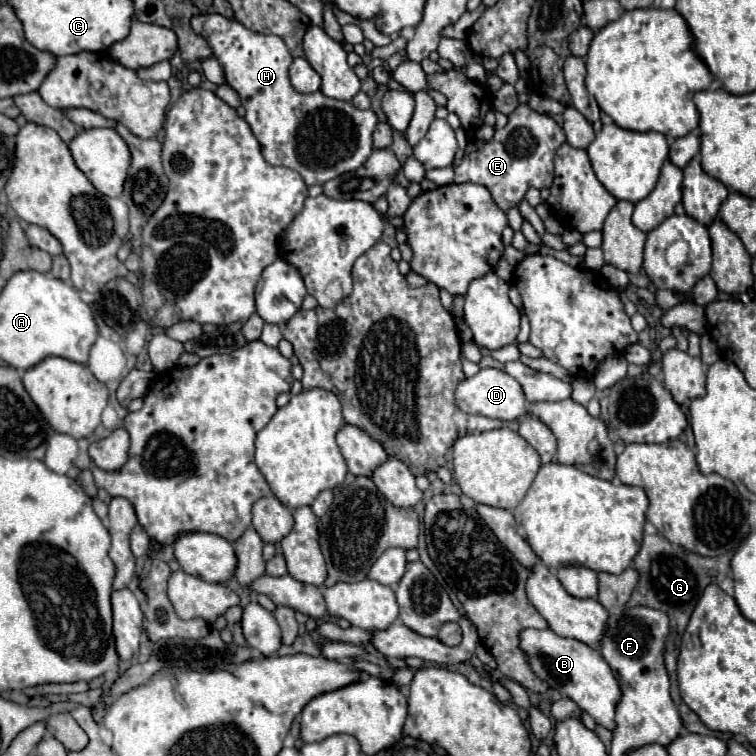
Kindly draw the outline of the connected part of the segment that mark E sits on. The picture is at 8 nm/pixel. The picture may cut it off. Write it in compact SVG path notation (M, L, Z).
M519 105L511 113L511 119L507 121L507 125L503 129L495 131L493 141L487 141L487 143L471 141L467 145L465 159L455 169L455 183L467 183L469 181L469 183L485 185L491 191L493 201L503 211L509 211L513 205L521 203L521 199L525 197L529 187L545 187L547 183L551 183L551 177L553 177L553 157L555 157L555 151L559 149L559 145L563 145L563 143L565 143L565 133L549 115L537 113L529 105Z

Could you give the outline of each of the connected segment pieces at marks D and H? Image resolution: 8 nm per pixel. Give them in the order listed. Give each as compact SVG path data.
M481 369L477 375L461 381L455 399L457 399L457 407L469 415L483 415L501 421L515 421L515 419L519 421L527 413L521 385L501 369Z
M219 13L193 15L191 27L199 37L203 37L209 43L213 55L223 65L227 85L239 93L241 103L245 107L245 121L249 123L253 135L257 137L261 153L269 165L283 165L295 169L307 185L323 185L325 181L335 179L341 173L349 173L367 161L369 153L373 151L371 133L377 125L377 115L371 109L361 111L347 101L325 97L321 91L309 95L293 91L289 83L289 65L293 57L287 45L281 41L281 37L255 33L243 27L239 21L223 17Z

